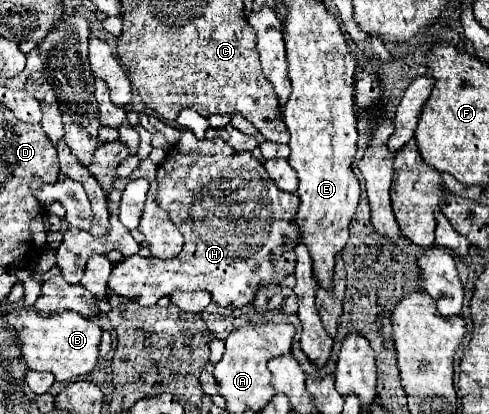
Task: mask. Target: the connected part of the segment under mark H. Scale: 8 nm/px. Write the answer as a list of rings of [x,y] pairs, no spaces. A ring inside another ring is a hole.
[[[182,130],[182,138],[172,146],[162,164],[158,164],[158,206],[168,214],[170,222],[182,232],[184,248],[172,260],[142,257],[138,254],[123,258],[112,266],[108,288],[118,294],[136,300],[140,306],[154,306],[162,296],[170,296],[174,290],[208,290],[212,300],[220,306],[240,308],[254,300],[256,288],[262,284],[280,284],[284,276],[294,272],[294,264],[288,262],[282,252],[288,240],[300,238],[296,224],[296,212],[300,198],[296,192],[280,190],[272,178],[268,178],[264,164],[250,152],[232,150],[222,138],[196,140],[192,132]]]

